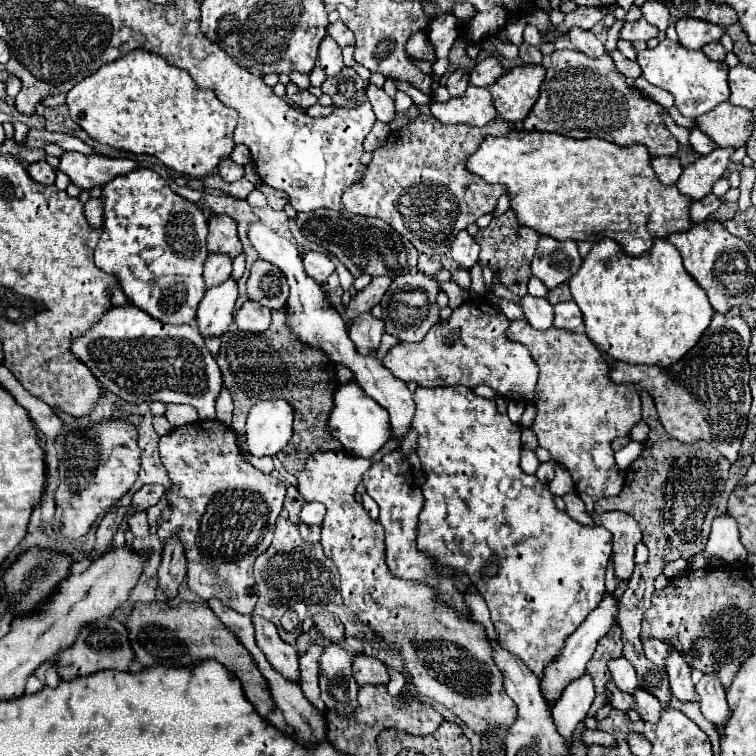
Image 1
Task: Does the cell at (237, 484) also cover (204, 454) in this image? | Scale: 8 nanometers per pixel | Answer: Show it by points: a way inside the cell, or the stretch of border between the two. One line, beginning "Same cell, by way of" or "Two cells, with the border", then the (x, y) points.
Same cell, by way of (227, 464)

